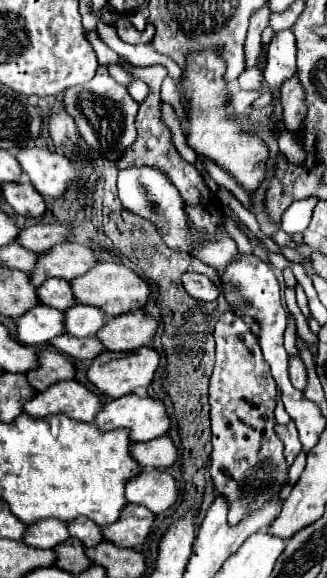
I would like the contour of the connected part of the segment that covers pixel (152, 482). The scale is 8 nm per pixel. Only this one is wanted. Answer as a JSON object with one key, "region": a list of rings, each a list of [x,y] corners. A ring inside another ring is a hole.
{"region":[[[144,469],[134,481],[126,483],[128,503],[144,505],[152,513],[160,515],[170,509],[180,497],[180,487],[176,479],[164,469]]]}

